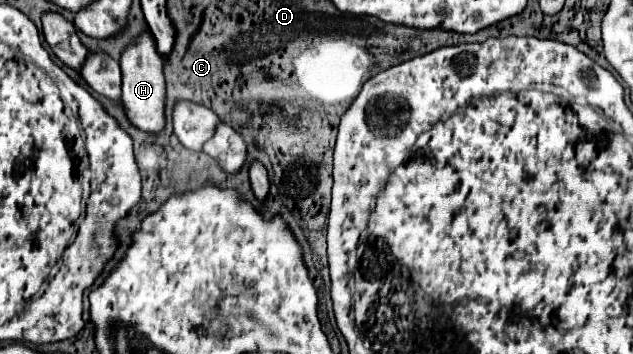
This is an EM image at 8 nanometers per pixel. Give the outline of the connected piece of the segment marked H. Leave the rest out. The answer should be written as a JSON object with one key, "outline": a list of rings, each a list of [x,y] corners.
{"outline":[[[143,32],[141,38],[129,46],[121,56],[123,72],[123,96],[121,104],[127,120],[149,134],[157,134],[165,128],[165,78],[163,78],[163,58],[155,50],[155,40],[151,32]]]}

